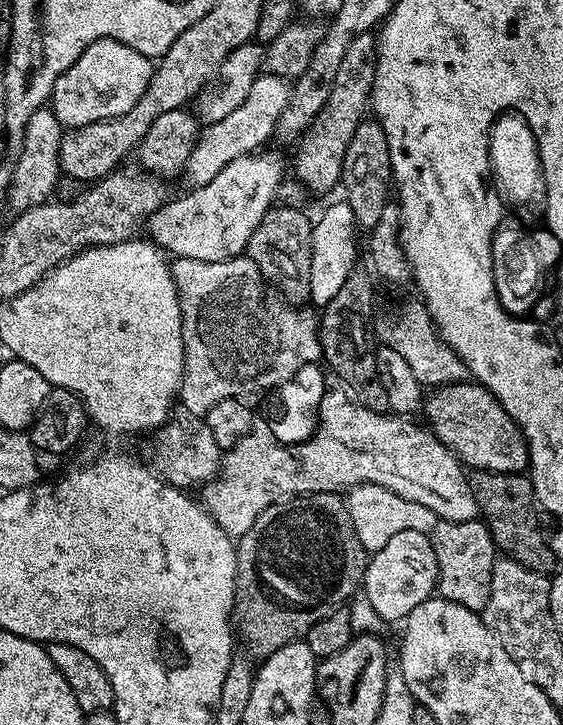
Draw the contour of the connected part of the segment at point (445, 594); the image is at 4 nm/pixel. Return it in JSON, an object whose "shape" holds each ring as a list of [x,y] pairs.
{"shape":[[[480,518],[466,522],[437,519],[430,535],[438,562],[436,586],[439,595],[450,602],[458,602],[458,606],[466,606],[472,612],[483,613],[490,598],[490,578],[498,559],[498,549],[488,525]]]}

